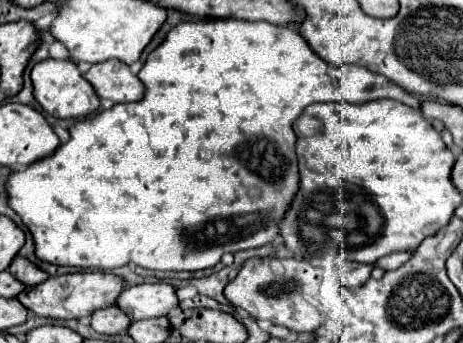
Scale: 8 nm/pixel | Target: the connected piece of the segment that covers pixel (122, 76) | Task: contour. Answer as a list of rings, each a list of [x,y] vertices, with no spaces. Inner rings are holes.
[[[108,59],[92,65],[84,77],[92,83],[98,97],[110,99],[114,103],[140,101],[144,95],[142,81],[132,75],[130,67],[124,61],[118,59]]]

